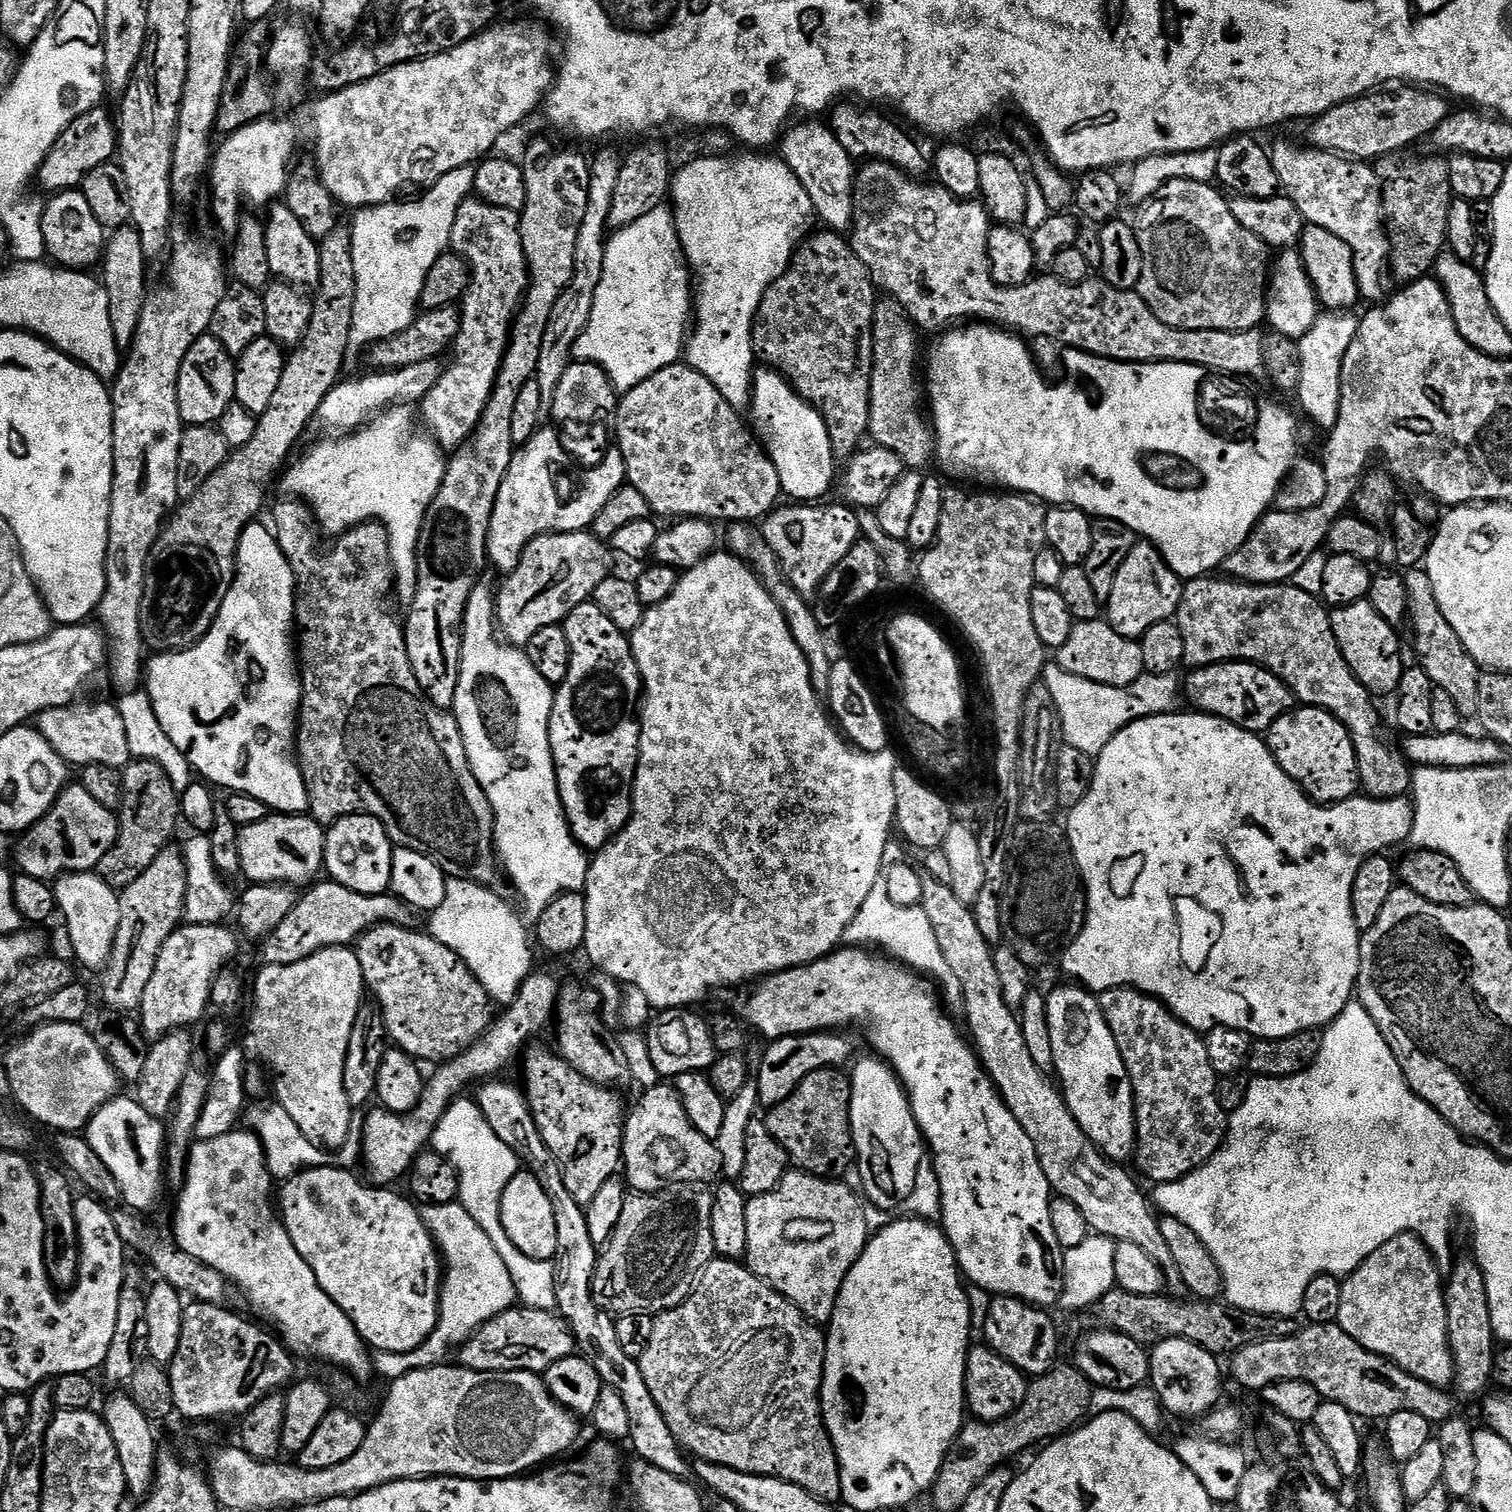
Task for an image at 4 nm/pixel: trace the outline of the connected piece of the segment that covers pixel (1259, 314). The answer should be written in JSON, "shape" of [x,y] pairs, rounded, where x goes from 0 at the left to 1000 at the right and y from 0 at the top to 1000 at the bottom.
{"shape":[[[774,119],[753,140],[750,150],[755,161],[755,181],[751,192],[767,212],[774,217],[809,220],[827,220],[837,214],[840,165],[816,144],[806,124],[795,120]]]}

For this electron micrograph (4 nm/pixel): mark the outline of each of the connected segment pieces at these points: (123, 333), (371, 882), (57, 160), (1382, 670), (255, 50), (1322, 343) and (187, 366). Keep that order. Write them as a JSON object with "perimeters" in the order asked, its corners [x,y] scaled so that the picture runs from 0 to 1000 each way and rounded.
{"perimeters":[[[[77,151],[71,157],[66,176],[66,186],[70,192],[70,198],[73,200],[73,216],[75,218],[77,228],[80,231],[87,229],[87,224],[91,218],[95,201],[99,195],[99,191],[97,192],[97,177],[98,173],[96,166],[94,165],[93,155],[89,151]]],[[[228,540],[216,548],[214,554],[214,574],[223,585],[237,591],[253,593],[259,587],[260,560],[253,544],[250,544],[247,540]]],[[[69,70],[60,71],[57,75],[54,75],[52,78],[49,78],[49,81],[46,81],[46,83],[44,83],[42,88],[40,89],[36,94],[36,97],[32,100],[32,103],[28,107],[25,114],[25,120],[28,124],[32,126],[32,128],[36,128],[40,126],[50,126],[54,124],[57,118],[57,115],[60,115],[60,112],[62,112],[62,110],[67,110],[72,108],[77,103],[78,101],[78,82],[73,75],[69,72]]],[[[904,396],[895,399],[888,399],[882,401],[880,405],[882,422],[888,430],[888,435],[890,435],[890,440],[903,454],[908,461],[920,461],[926,453],[926,449],[930,441],[930,437],[926,435],[926,423],[923,421],[924,416],[906,401]]],[[[165,15],[164,22],[159,23],[155,27],[155,34],[151,43],[151,51],[148,55],[148,62],[146,65],[146,75],[143,79],[142,87],[144,88],[153,89],[158,85],[162,85],[175,79],[181,69],[181,58],[176,50],[176,32],[179,26],[178,19],[175,19],[174,15]]],[[[876,205],[871,209],[869,216],[864,218],[858,227],[861,237],[861,251],[858,253],[856,261],[860,262],[860,267],[862,272],[875,284],[880,284],[885,279],[885,269],[886,268],[886,251],[888,250],[888,239],[890,237],[890,231],[893,231],[893,226],[896,226],[896,221],[898,221],[899,211],[892,205]]],[[[140,221],[132,222],[123,231],[118,247],[118,271],[122,281],[142,281],[149,274],[149,271],[155,265],[155,250],[156,249],[156,238]]]]}

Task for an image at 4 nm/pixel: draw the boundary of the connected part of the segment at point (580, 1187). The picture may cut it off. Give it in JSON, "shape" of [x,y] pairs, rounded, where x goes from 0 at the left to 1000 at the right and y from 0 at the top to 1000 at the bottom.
{"shape":[[[350,692],[345,698],[345,722],[349,726],[361,758],[366,761],[366,766],[369,766],[372,776],[374,776],[374,787],[377,787],[380,795],[388,798],[393,795],[398,784],[411,774],[414,730],[413,733],[407,723],[409,722],[389,714],[372,698],[354,692]]]}

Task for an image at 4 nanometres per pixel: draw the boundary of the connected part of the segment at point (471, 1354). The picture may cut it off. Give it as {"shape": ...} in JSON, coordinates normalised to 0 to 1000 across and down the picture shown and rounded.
{"shape":[[[339,864],[324,872],[303,892],[304,904],[314,907],[354,907],[359,909],[366,901],[382,894],[376,874],[367,867]]]}

